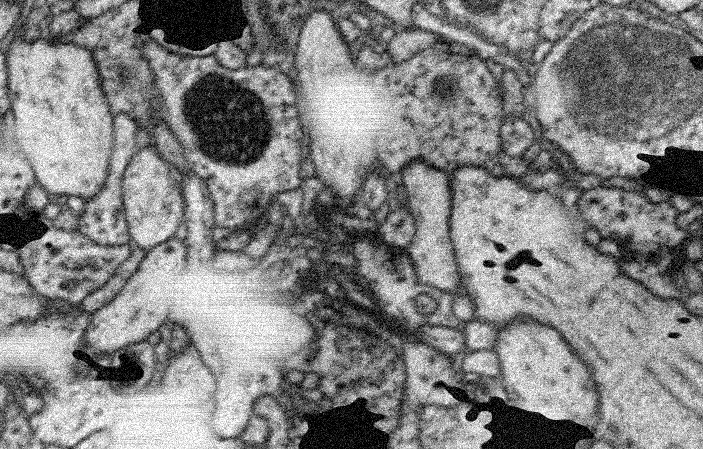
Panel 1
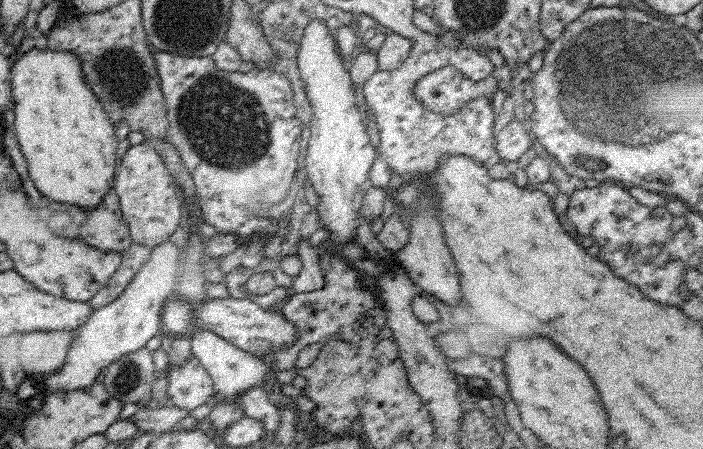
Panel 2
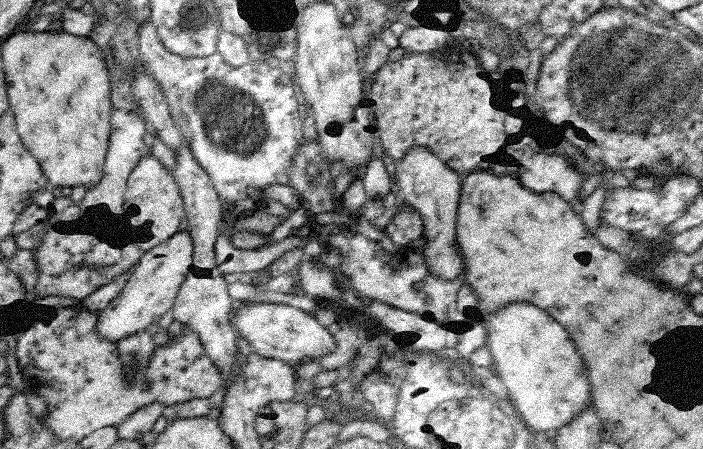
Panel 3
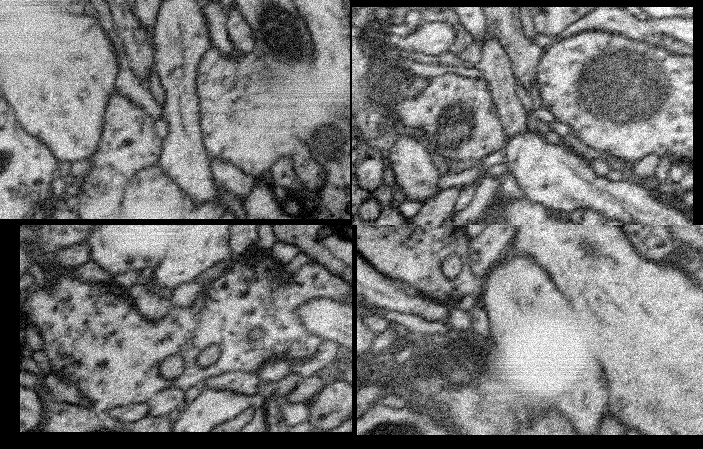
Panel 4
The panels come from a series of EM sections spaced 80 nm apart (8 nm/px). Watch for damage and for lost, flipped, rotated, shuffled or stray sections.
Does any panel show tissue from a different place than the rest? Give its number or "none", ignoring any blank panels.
none

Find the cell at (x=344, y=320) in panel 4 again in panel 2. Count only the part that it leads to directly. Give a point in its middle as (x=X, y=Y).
(x=259, y=331)

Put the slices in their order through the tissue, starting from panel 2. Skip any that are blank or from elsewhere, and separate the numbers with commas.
2, 1, 3, 4

